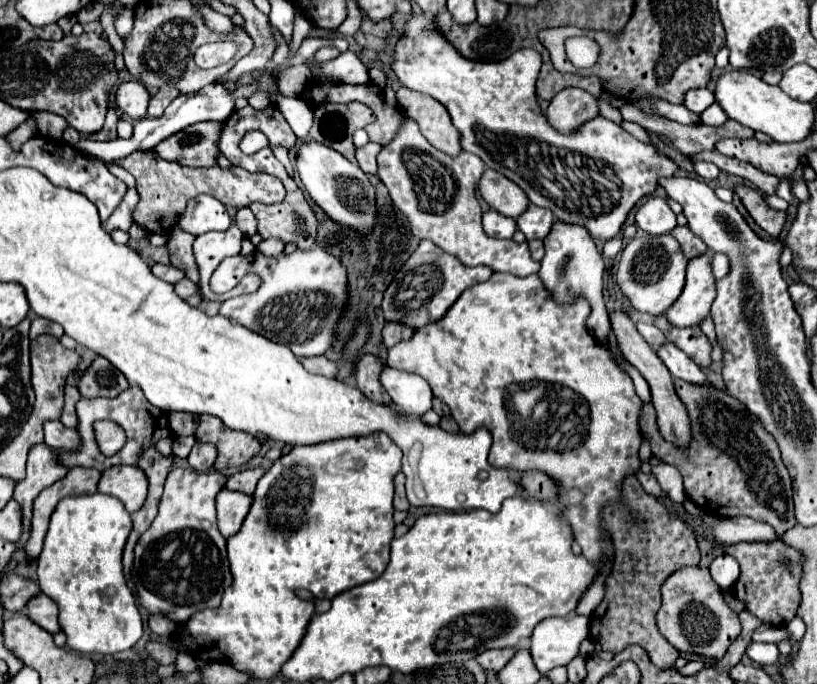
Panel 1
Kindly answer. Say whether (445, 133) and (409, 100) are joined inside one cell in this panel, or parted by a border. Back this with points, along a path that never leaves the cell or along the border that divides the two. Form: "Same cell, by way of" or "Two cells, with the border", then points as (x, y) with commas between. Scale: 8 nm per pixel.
Same cell, by way of (436, 115)

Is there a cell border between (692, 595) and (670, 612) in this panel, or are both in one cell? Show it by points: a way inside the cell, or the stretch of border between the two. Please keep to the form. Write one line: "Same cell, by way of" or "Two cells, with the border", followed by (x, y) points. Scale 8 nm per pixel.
Same cell, by way of (679, 601)

